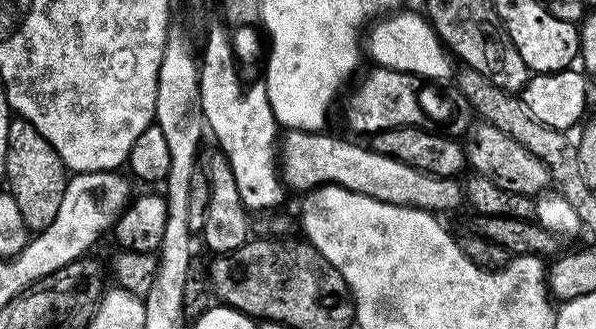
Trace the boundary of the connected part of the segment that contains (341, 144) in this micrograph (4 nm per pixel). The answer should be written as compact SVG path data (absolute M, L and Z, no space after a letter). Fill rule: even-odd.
M324 130L284 132L279 143L279 175L290 191L306 193L325 184L341 186L367 197L397 206L419 207L432 213L449 211L463 203L463 187L456 178L444 179L415 169L390 155L374 151L372 146L360 147L349 139L325 135Z

